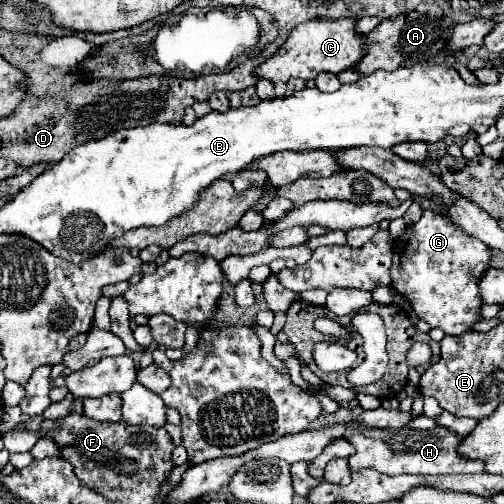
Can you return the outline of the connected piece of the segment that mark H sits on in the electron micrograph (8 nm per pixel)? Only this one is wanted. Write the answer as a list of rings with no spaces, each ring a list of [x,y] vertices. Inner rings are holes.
[[[436,426],[432,430],[352,430],[346,438],[356,446],[356,454],[348,460],[350,470],[374,468],[388,476],[396,474],[484,474],[482,460],[468,460],[458,454],[458,446],[464,440],[456,432]]]

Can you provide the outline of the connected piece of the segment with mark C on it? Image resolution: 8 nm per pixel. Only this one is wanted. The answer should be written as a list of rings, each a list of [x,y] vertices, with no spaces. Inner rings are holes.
[[[350,18],[340,20],[310,20],[300,26],[296,26],[286,40],[286,44],[264,64],[260,64],[254,70],[256,78],[266,78],[274,84],[288,82],[290,78],[302,78],[302,80],[314,80],[322,72],[338,74],[342,70],[348,70],[352,64],[356,64],[364,56],[364,42],[362,36],[354,32],[356,22]]]

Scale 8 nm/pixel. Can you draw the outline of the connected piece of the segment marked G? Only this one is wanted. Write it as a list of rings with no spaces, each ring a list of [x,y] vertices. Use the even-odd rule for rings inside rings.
[[[424,210],[422,218],[416,224],[408,226],[404,236],[394,242],[394,264],[390,270],[392,272],[392,288],[396,288],[410,302],[412,310],[419,319],[432,324],[434,328],[446,330],[446,334],[460,336],[466,330],[470,330],[474,322],[480,320],[482,302],[480,302],[480,292],[478,292],[476,280],[488,268],[490,258],[492,258],[492,254],[484,246],[484,242],[464,234],[464,230],[460,226],[456,226],[454,222],[450,222],[444,214],[434,212],[434,210]]]

